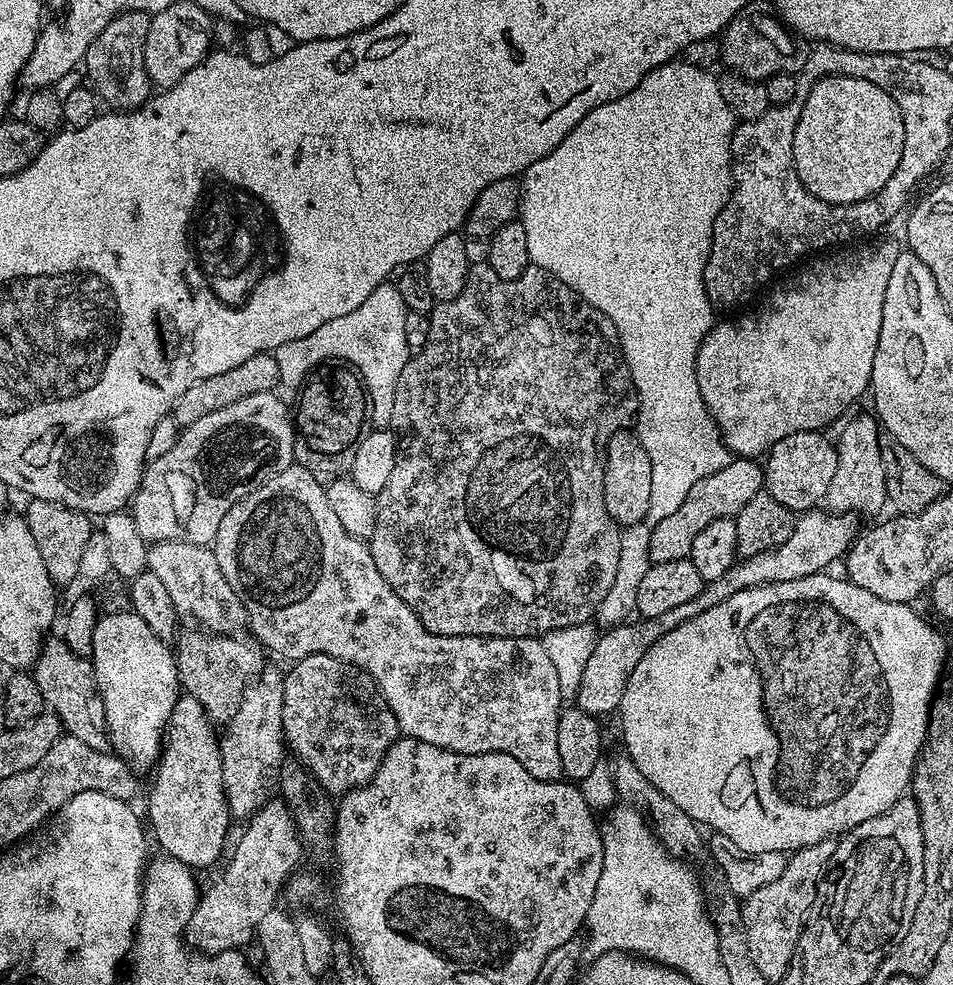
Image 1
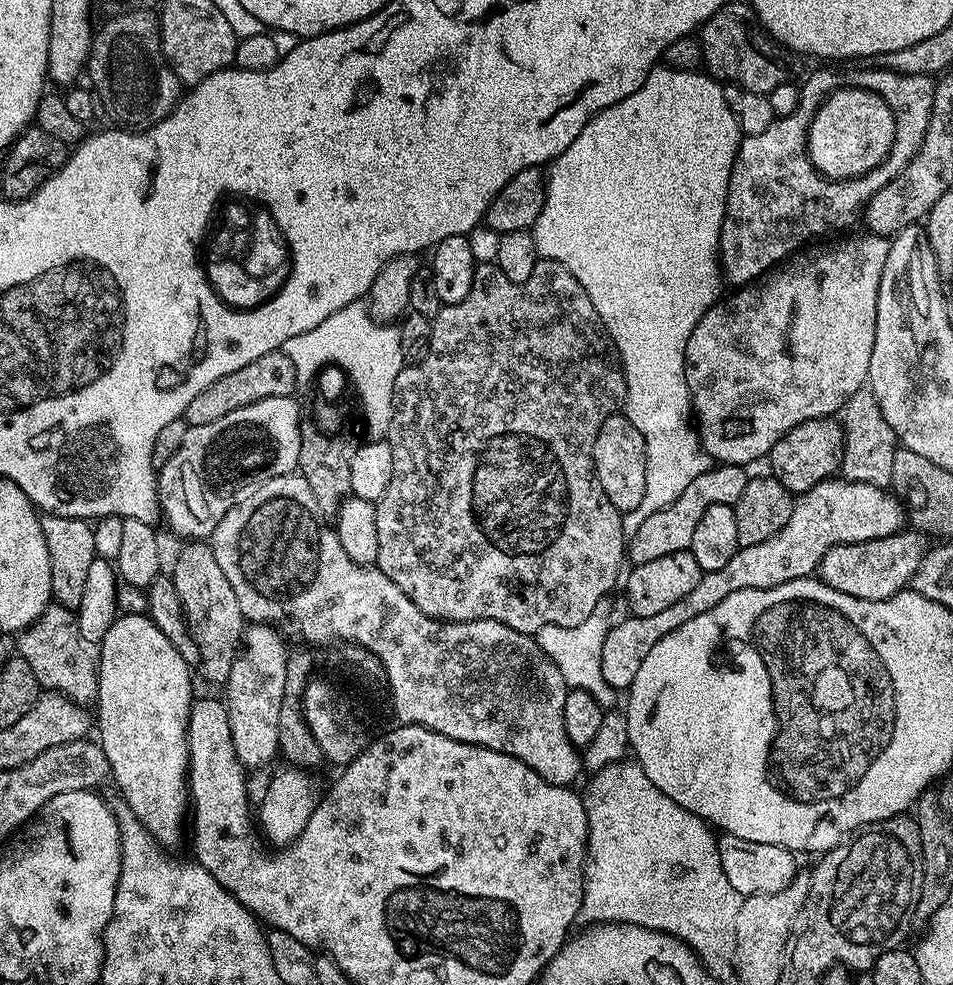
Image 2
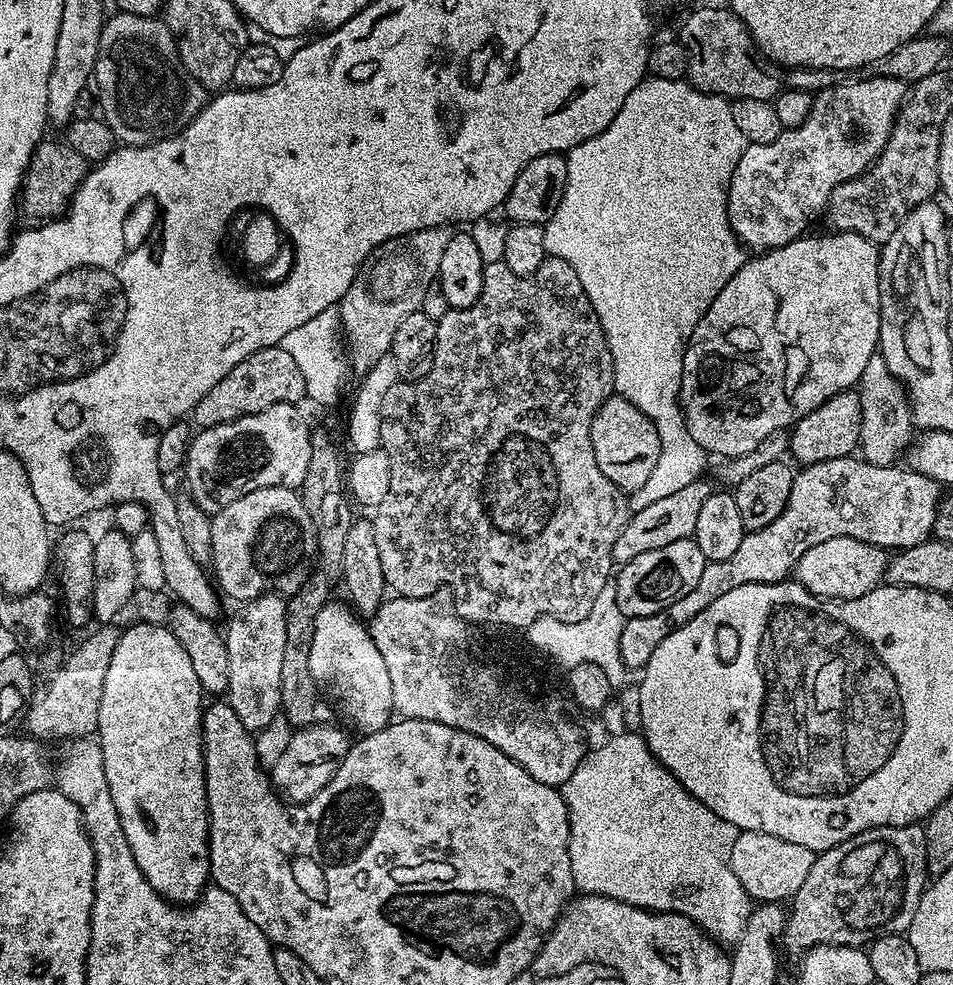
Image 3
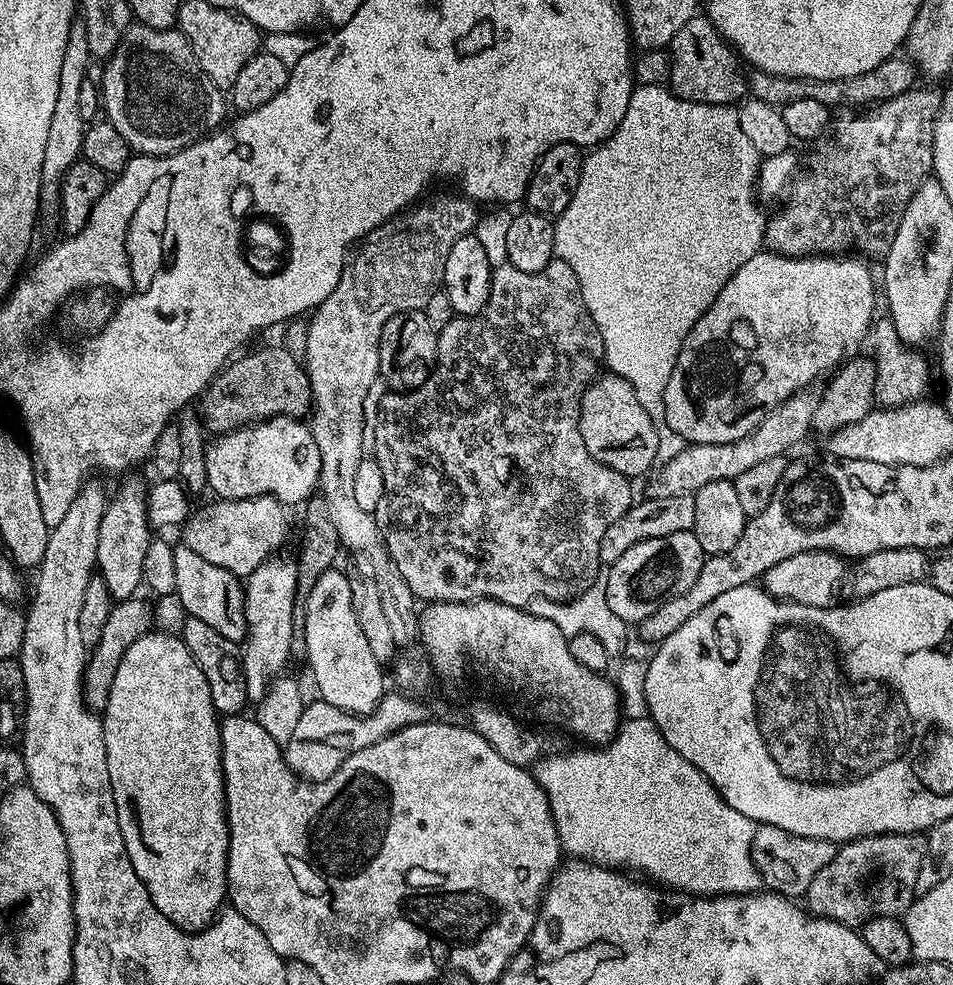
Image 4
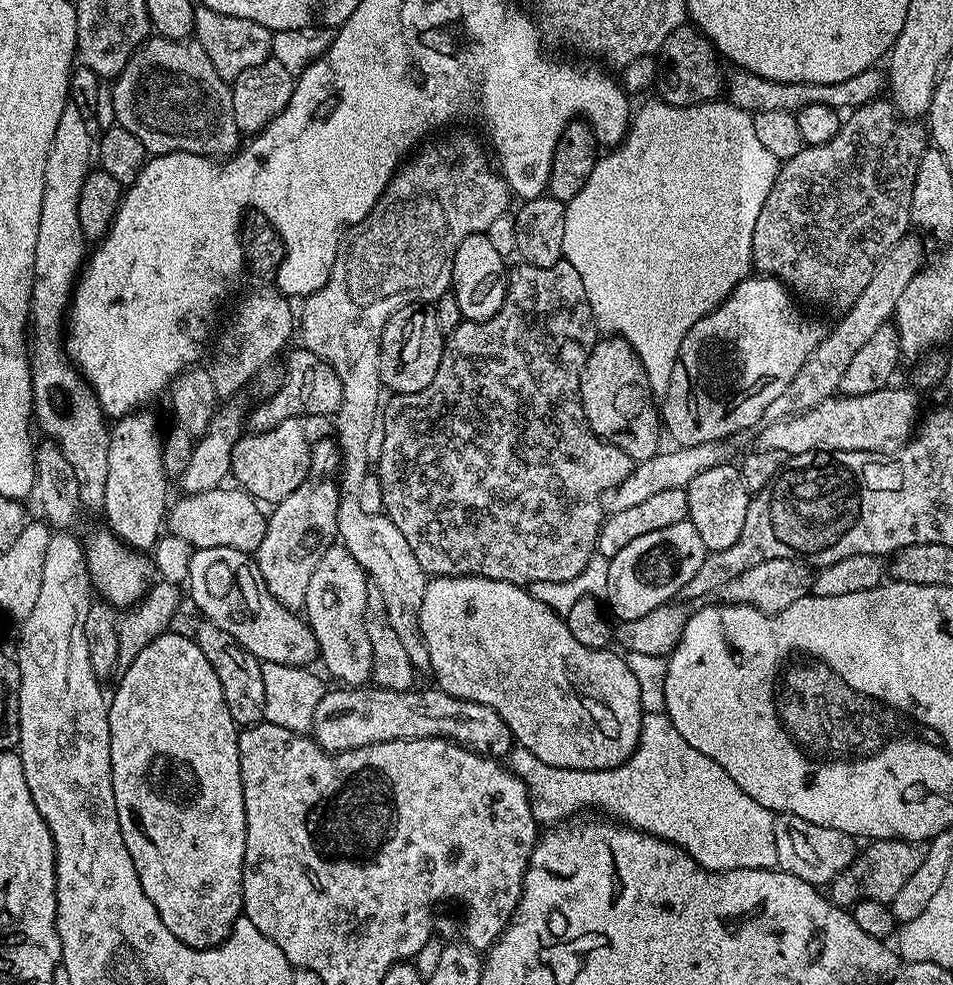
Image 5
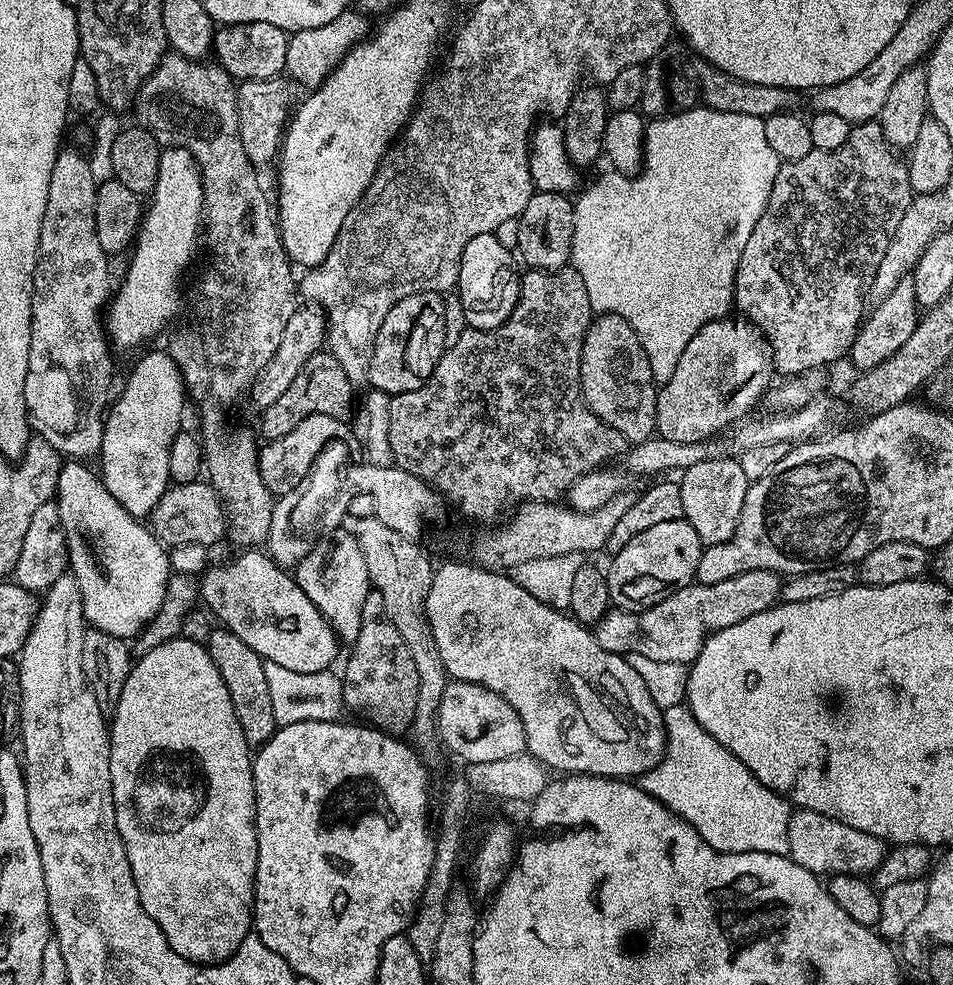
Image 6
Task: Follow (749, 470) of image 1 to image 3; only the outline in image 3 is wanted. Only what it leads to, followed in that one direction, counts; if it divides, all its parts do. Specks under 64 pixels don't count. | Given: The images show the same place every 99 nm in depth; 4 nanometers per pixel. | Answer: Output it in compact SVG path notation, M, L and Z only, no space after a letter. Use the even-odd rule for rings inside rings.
M701 478L690 482L690 486L685 486L683 490L678 490L667 498L661 498L659 502L653 502L652 505L646 506L646 510L631 513L622 534L618 534L618 542L614 542L613 565L622 566L626 562L634 562L638 554L658 550L661 546L670 546L670 542L695 537L698 513L702 511L706 498L710 498L710 494L714 491L713 485L708 485L706 480Z

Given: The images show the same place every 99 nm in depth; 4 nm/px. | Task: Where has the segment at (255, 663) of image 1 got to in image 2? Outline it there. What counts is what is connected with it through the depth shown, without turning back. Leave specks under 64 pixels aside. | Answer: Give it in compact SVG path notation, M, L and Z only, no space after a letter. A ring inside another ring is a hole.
M196 538L176 556L176 569L170 572L174 586L178 590L178 598L182 605L188 632L200 651L198 672L212 684L227 685L228 675L236 661L244 639L246 621L238 606L238 594L234 594L234 586L222 574L222 566L218 566L218 558L214 558L211 543Z

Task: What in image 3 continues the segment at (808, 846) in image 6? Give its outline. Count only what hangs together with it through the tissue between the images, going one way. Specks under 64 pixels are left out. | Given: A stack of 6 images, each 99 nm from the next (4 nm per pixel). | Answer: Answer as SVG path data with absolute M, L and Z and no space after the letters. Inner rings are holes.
M737 831L734 850L730 850L730 864L734 878L742 882L742 890L756 902L788 902L795 896L798 886L806 882L810 866L814 866L817 853L786 842L786 838L774 838L774 834Z

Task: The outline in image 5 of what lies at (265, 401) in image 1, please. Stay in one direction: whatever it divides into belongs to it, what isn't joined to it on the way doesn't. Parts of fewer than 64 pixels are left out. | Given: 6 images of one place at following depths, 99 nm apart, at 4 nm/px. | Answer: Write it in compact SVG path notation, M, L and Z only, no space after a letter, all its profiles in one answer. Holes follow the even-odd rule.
M299 416L298 418L286 418L286 422L274 426L274 430L245 434L240 437L240 440L232 451L231 479L239 487L245 489L248 495L257 502L265 502L264 500L275 502L287 496L292 496L294 490L298 490L298 486L302 486L302 482L308 478L314 446L319 440L325 439L329 435L329 432L329 417Z

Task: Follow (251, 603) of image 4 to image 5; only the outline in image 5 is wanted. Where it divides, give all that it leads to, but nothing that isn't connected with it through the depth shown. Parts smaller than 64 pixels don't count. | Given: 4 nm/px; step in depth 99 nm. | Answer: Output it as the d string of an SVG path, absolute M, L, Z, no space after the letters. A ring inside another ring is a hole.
M335 439L319 440L312 451L312 461L308 478L294 490L292 496L275 501L276 508L267 517L268 525L262 542L256 547L254 559L260 567L264 585L269 594L284 608L303 609L306 598L306 586L322 562L322 554L333 547L338 533L338 504L340 486L337 483L338 473L342 468L340 445ZM303 496L312 504L304 504Z

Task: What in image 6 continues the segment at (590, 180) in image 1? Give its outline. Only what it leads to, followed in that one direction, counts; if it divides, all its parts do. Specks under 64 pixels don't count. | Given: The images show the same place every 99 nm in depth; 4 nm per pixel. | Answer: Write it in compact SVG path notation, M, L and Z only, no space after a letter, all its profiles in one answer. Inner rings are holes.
M697 106L695 108L689 108L687 112L679 112L673 116L662 116L653 119L651 123L645 127L644 163L639 172L628 175L623 172L608 170L605 176L598 177L580 197L575 197L571 267L575 268L578 274L582 274L582 282L586 282L586 294L590 294L590 306L592 307L593 313L609 312L610 314L618 314L618 318L626 318L626 322L630 322L634 334L638 334L638 338L642 342L642 350L646 350L648 361L650 362L650 370L652 371L652 379L656 381L657 385L664 384L670 378L670 374L674 374L674 369L678 367L678 358L682 358L682 350L686 350L686 345L690 342L690 338L694 338L694 334L698 334L698 330L702 330L702 326L706 326L712 320L725 319L725 317L731 313L728 311L733 311L738 262L742 258L742 250L746 250L746 242L750 238L750 233L754 230L754 226L758 226L758 218L762 218L762 210L766 210L766 202L770 198L770 190L774 186L774 178L778 174L781 163L778 154L774 154L774 149L770 147L770 142L766 142L764 121L758 118L750 118L750 114L722 114L718 110L710 110L703 106Z

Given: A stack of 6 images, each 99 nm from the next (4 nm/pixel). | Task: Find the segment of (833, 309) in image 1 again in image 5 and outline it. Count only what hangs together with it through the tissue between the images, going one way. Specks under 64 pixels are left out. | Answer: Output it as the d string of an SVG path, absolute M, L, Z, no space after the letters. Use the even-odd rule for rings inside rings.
M752 274L744 279L710 314L698 318L690 326L690 334L678 346L674 374L670 374L668 391L662 397L662 428L676 439L677 445L689 448L702 442L728 440L735 432L755 429L764 420L764 411L782 390L802 370L802 362L824 339L825 325L808 321L792 305L793 297L779 280L771 276Z

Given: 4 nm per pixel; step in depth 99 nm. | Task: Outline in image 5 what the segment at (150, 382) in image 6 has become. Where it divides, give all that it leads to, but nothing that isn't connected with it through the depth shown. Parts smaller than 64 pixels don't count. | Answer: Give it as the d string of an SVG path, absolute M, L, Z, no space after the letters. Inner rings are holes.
M137 410L119 417L111 433L110 470L106 473L102 513L108 519L107 527L121 544L133 550L152 550L162 536L162 525L170 507L170 477L162 466L162 428L160 432L148 410Z

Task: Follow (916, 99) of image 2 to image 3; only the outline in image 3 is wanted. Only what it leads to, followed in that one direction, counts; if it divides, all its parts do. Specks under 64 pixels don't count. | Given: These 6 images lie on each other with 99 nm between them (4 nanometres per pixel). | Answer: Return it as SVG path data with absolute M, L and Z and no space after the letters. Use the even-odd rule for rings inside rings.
M874 78L823 88L813 95L812 109L802 126L784 129L774 142L749 144L742 158L738 158L738 166L734 166L728 187L730 226L745 249L769 252L771 248L781 248L805 235L811 229L808 227L825 215L832 191L842 182L868 171L880 155L892 136L892 123L909 91L909 85L894 78Z

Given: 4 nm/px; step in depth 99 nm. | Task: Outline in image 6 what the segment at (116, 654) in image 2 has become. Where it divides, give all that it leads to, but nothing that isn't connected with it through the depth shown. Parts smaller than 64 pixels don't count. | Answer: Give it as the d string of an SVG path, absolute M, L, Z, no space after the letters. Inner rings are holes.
M177 638L143 653L133 663L126 678L126 686L122 686L122 698L118 698L118 706L110 716L110 778L114 790L118 834L124 843L130 870L134 874L134 886L138 886L138 898L142 902L142 910L146 910L146 914L150 914L150 918L158 922L174 954L182 954L182 958L195 964L207 966L221 964L223 960L230 959L254 928L252 898L256 894L258 838L252 757L253 753L242 734L242 726L238 726L238 718L234 718L234 706L230 702L226 682L222 682L222 674L218 674L218 666L214 666L205 645Z

